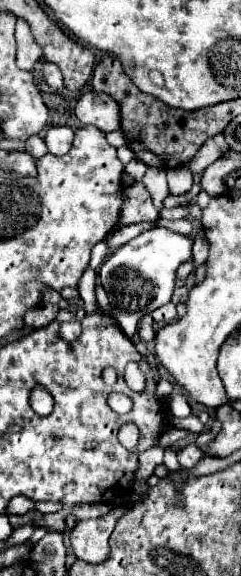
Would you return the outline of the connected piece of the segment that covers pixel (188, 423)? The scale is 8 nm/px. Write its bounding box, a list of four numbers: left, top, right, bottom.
[173,414,204,434]

